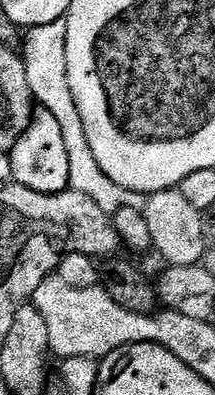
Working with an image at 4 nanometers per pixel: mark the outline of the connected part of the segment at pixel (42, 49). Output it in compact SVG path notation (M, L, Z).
M66 17L53 20L49 24L30 27L22 39L22 46L21 57L25 64L25 72L29 76L29 88L34 101L42 109L57 116L57 122L63 129L65 148L69 152L70 189L89 196L89 200L93 200L93 204L97 204L102 210L108 212L130 206L142 210L145 205L144 195L121 188L116 182L109 180L109 176L105 176L105 172L101 172L101 168L89 148L89 140L85 140L85 124L81 124L81 112L77 112L77 104L73 100L73 92L69 88Z

